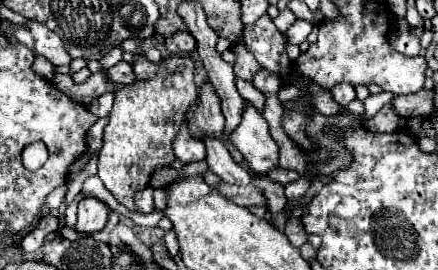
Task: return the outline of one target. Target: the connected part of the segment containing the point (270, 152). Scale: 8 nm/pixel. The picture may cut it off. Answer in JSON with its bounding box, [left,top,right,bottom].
[232,103,278,175]

